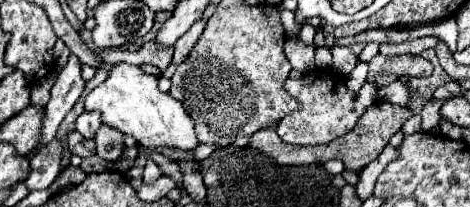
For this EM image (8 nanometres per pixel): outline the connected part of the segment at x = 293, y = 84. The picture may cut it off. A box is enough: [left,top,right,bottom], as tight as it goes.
[276,72,376,144]

